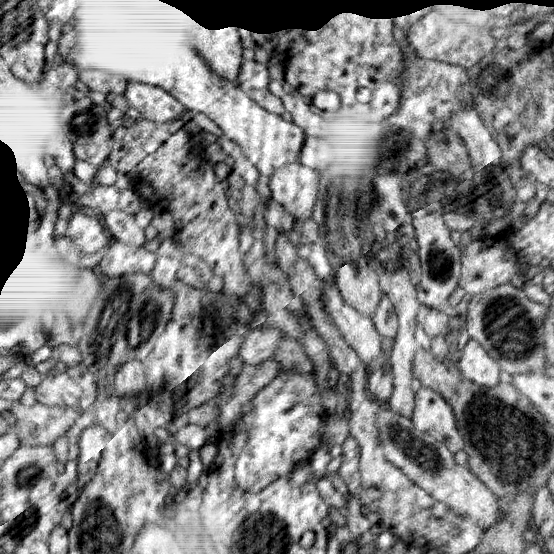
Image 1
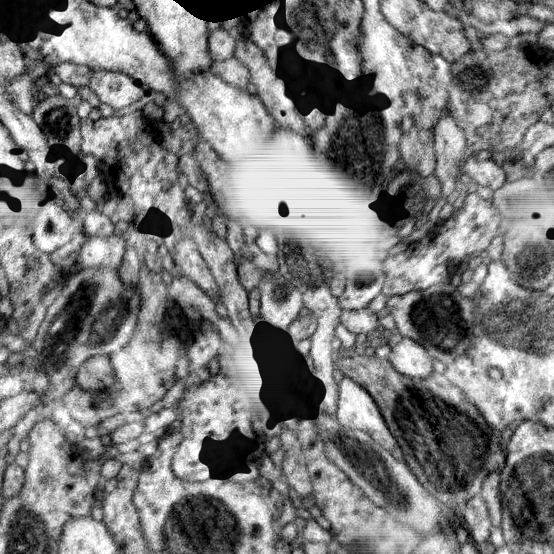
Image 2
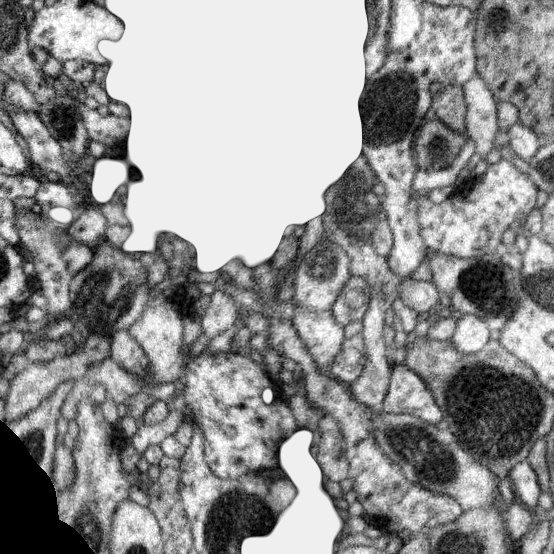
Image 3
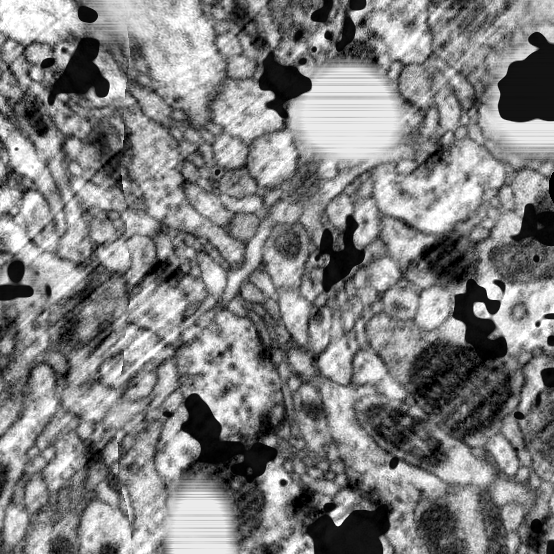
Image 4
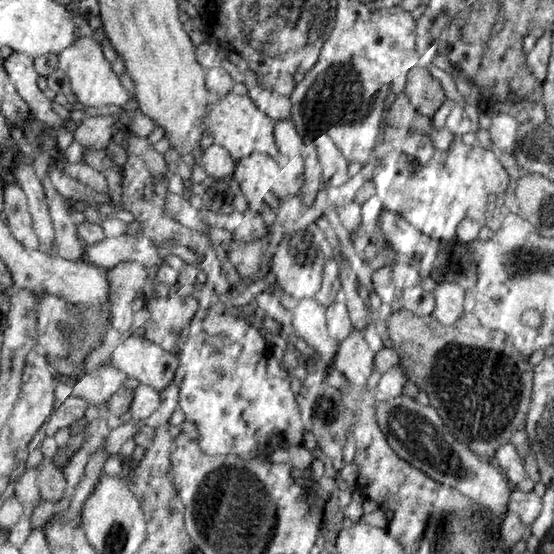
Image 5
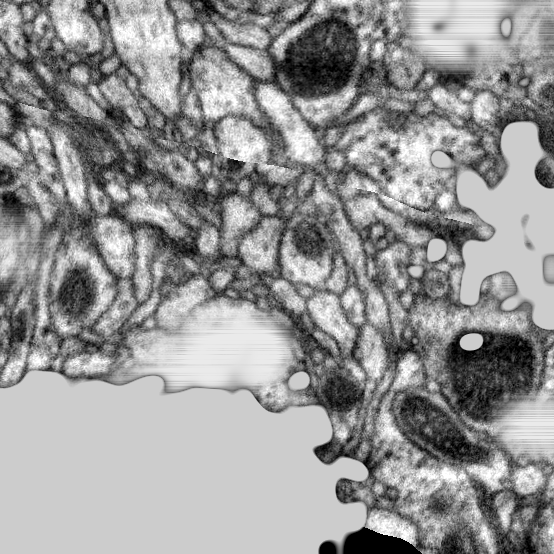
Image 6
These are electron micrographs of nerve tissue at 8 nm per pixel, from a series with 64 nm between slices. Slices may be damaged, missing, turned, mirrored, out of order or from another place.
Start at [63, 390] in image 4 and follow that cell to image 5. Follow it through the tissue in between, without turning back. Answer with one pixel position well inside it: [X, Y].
[97, 384]

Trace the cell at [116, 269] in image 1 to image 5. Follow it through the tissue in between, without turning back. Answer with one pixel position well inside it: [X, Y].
[112, 252]

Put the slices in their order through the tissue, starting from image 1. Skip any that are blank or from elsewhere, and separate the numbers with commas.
1, 2, 3, 4, 5, 6

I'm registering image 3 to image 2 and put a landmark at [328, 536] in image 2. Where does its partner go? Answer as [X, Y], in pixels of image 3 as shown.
[362, 517]

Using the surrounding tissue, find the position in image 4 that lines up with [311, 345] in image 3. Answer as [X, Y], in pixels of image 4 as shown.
[288, 313]

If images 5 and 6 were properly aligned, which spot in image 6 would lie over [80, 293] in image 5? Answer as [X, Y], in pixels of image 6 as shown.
[105, 248]

